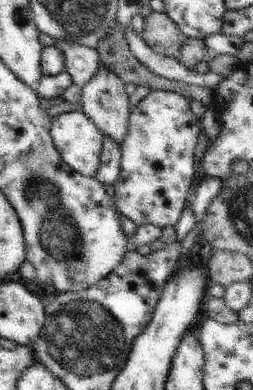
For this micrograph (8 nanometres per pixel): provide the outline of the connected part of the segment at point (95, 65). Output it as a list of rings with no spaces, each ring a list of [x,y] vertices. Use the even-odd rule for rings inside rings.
[[[66,39],[57,40],[55,45],[64,53],[66,71],[71,74],[72,83],[76,83],[80,88],[87,85],[101,65],[97,48]]]

